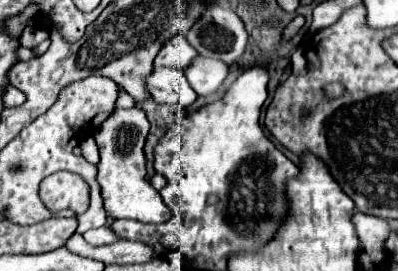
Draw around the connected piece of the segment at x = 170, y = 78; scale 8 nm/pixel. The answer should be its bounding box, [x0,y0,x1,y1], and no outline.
[145,69,197,107]

